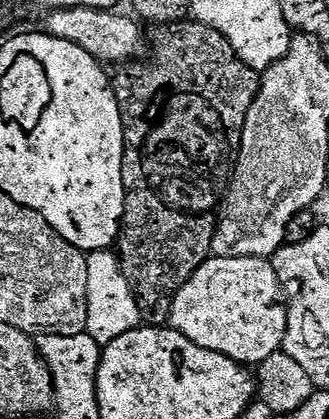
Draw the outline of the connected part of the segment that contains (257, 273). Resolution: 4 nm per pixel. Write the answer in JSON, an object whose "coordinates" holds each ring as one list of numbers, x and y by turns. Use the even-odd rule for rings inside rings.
{"coordinates":[[213,256,195,270,195,274,173,295,168,323,179,334,191,338,203,350,215,350,236,364,258,366,276,352,282,351,285,335,289,333,291,317,281,301,281,281,275,274,272,259,263,256,219,258]]}

